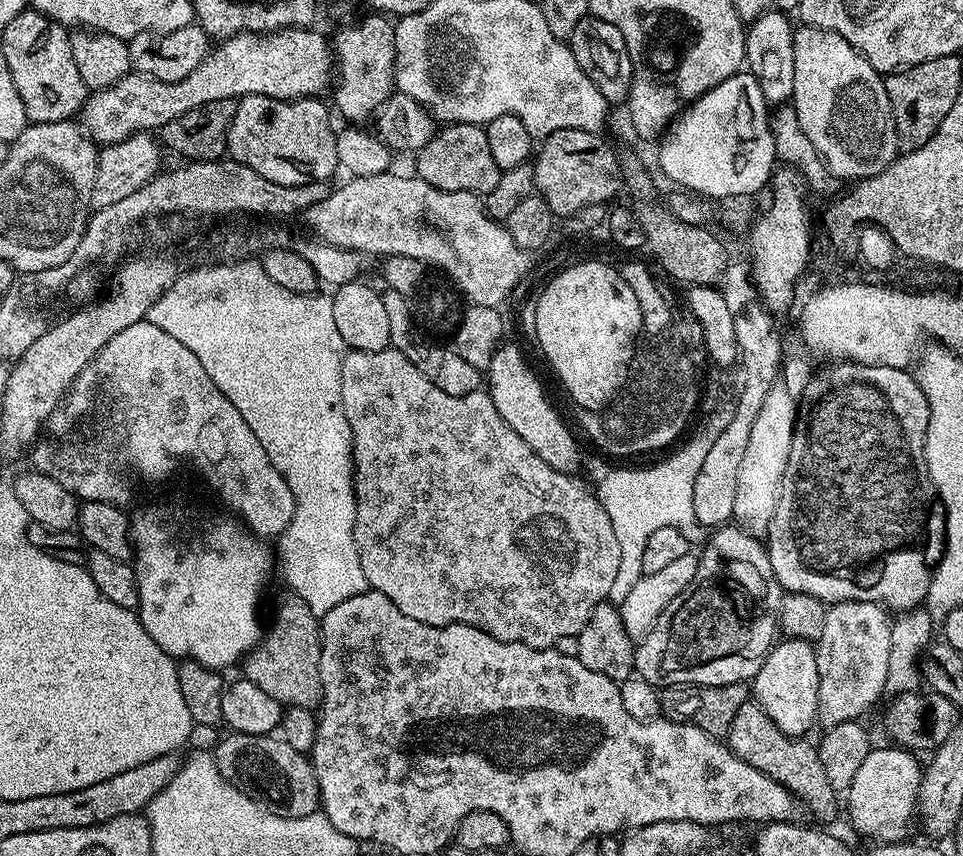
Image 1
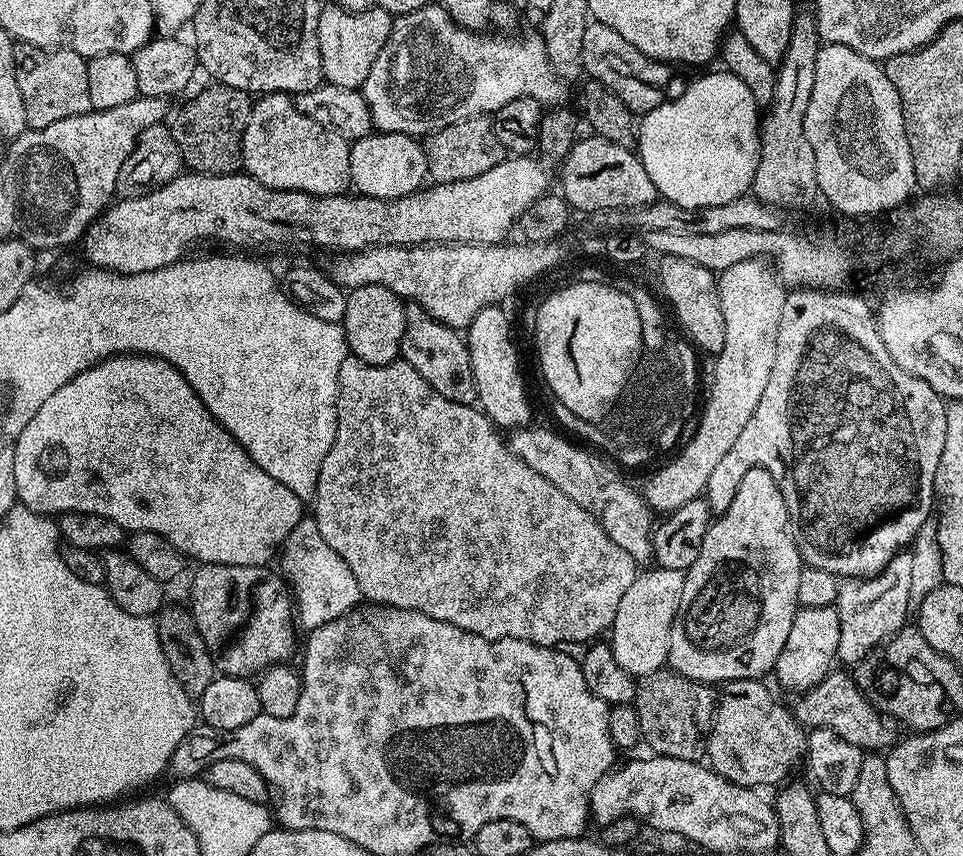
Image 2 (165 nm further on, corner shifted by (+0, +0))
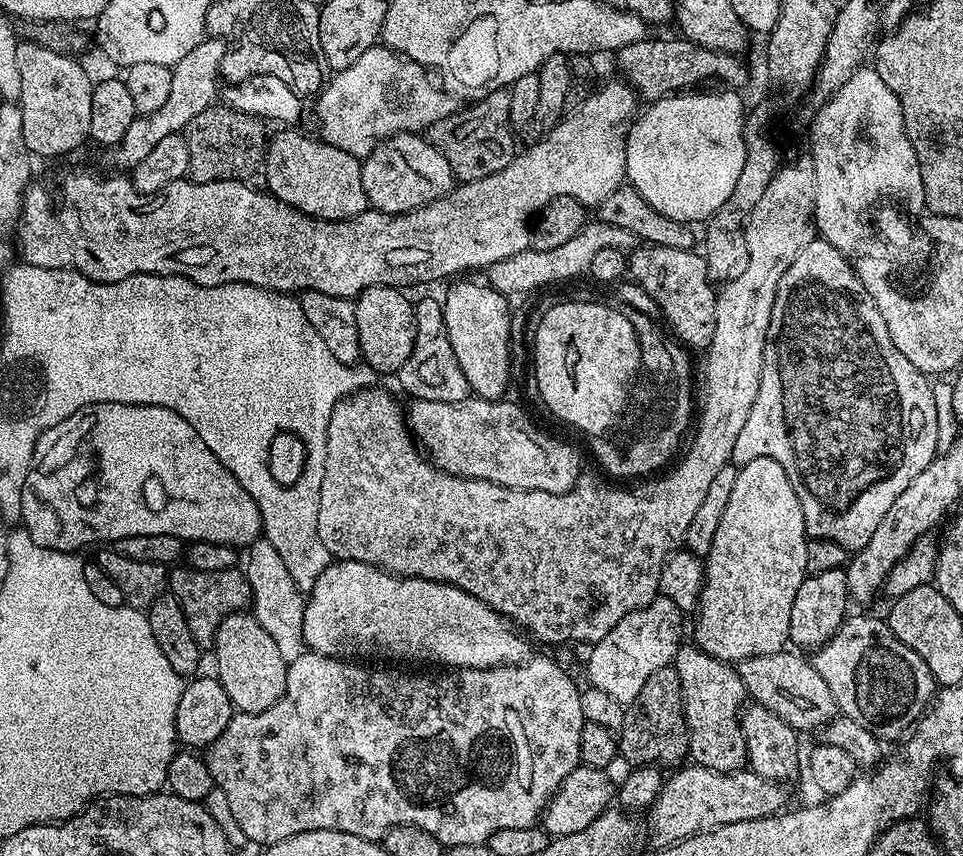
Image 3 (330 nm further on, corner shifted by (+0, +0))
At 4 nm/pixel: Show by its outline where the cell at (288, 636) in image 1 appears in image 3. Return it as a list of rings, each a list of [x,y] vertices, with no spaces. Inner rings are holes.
[[[187,566],[173,567],[170,572],[170,592],[186,614],[194,642],[202,646],[211,645],[215,641],[218,626],[225,618],[233,612],[245,611],[252,602],[250,582],[239,567],[213,572],[193,572]]]

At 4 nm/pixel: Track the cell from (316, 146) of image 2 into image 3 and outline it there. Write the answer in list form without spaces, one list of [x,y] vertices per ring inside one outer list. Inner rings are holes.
[[[280,130],[276,137],[266,144],[264,161],[266,162],[266,188],[282,202],[310,214],[316,220],[349,220],[358,214],[369,211],[366,190],[362,190],[361,161],[357,157],[346,154],[346,150],[338,150],[338,146],[330,146],[315,135],[303,136],[296,130]]]

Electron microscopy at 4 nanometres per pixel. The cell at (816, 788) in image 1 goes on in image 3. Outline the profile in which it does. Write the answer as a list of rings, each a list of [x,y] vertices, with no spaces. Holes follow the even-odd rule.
[[[681,643],[674,667],[684,703],[684,720],[688,723],[688,756],[691,763],[715,772],[739,772],[748,763],[748,751],[740,729],[740,713],[746,693],[735,667],[707,656],[695,643]]]

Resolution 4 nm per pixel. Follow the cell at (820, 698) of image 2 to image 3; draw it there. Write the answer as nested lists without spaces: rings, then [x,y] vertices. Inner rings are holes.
[[[780,649],[774,654],[758,655],[737,661],[736,669],[742,680],[745,693],[764,709],[778,714],[797,731],[819,729],[837,715],[838,709],[830,694],[830,688],[822,679],[822,674],[814,670],[809,659],[791,650]]]

